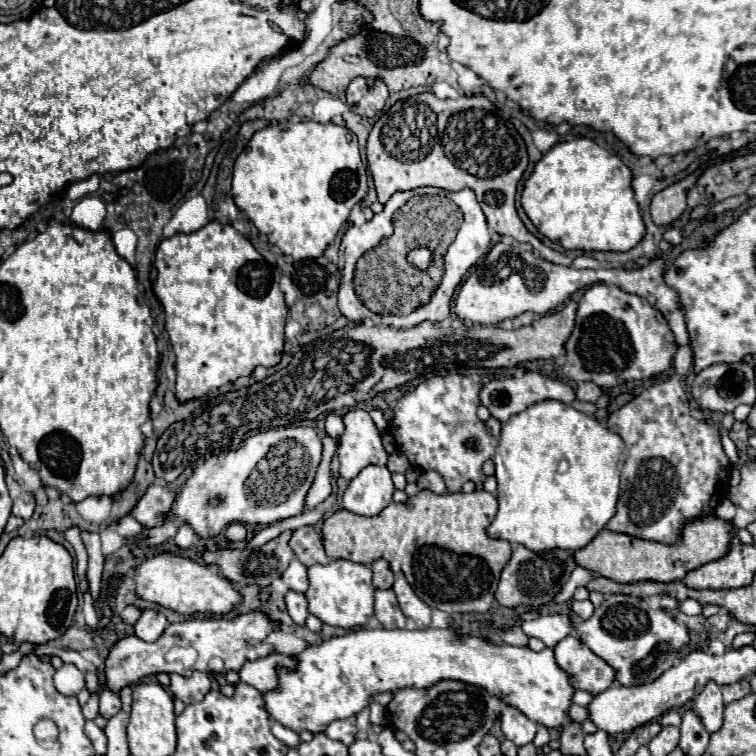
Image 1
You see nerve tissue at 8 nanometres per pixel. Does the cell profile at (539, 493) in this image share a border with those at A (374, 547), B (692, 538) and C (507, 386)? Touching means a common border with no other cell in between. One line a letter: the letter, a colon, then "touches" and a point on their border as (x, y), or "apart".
A: touches (491, 522)
B: touches (589, 541)
C: touches (533, 404)

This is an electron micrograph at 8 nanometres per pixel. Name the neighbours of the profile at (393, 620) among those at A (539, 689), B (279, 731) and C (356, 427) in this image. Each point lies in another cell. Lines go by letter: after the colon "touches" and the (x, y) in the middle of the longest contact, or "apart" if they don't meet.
A: touches (395, 628)
B: apart
C: apart

